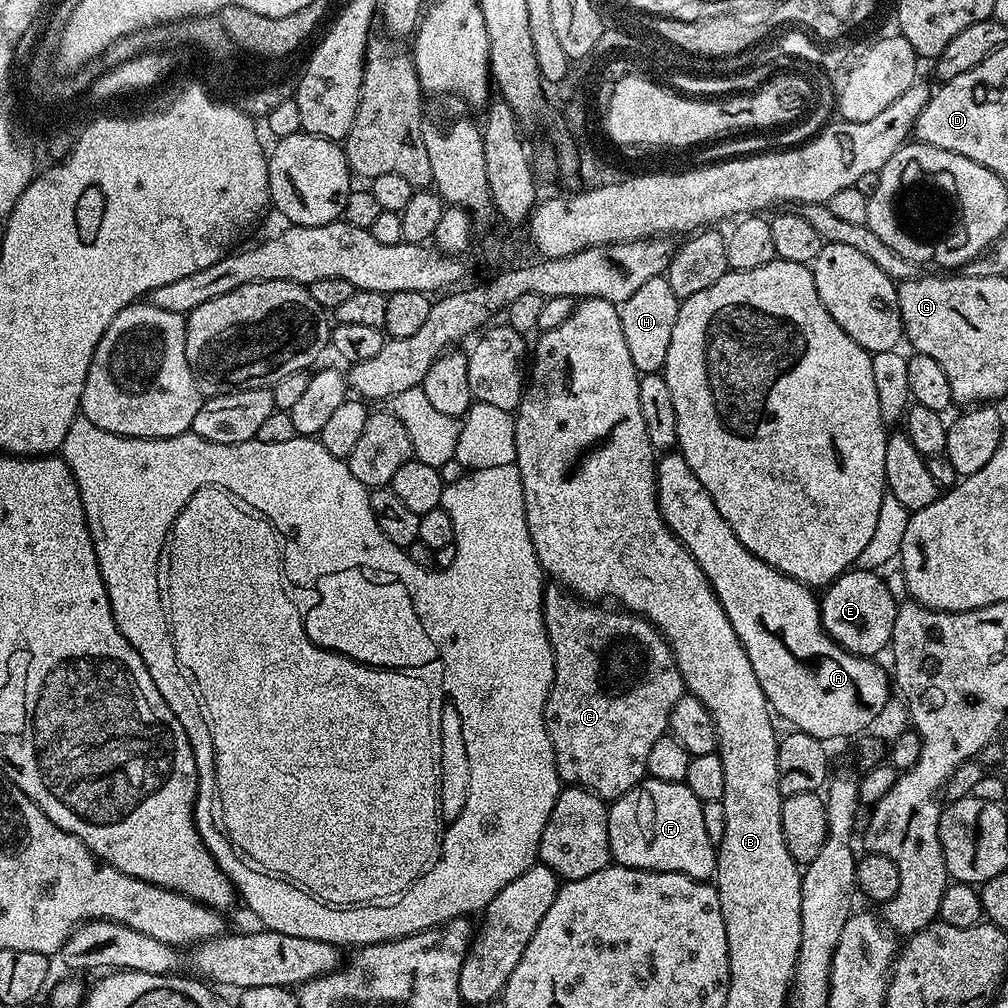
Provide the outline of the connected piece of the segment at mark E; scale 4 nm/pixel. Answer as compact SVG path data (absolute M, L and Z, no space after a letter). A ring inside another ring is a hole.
M849 570L827 585L820 600L820 621L835 644L841 644L850 654L879 657L879 652L892 643L894 618L898 600L892 597L888 584L872 572Z

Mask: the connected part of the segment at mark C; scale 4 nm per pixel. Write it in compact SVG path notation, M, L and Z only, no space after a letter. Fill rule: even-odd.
M548 586L544 589L544 625L554 654L554 682L546 698L544 721L554 750L556 769L565 785L585 788L587 792L593 792L605 802L618 799L622 794L626 794L631 788L636 787L641 780L645 779L648 770L646 758L650 755L650 749L654 747L654 742L658 742L658 738L662 738L668 732L670 710L674 710L674 704L678 702L678 698L686 695L684 679L676 665L672 648L664 640L664 635L650 621L642 616L637 616L635 612L608 607L612 606L601 606L596 602L585 602L580 597L572 595L563 586Z

